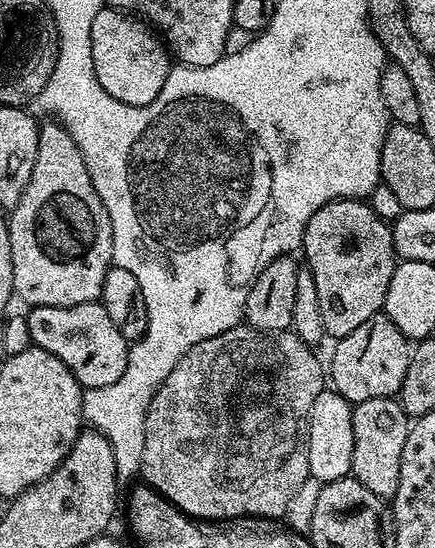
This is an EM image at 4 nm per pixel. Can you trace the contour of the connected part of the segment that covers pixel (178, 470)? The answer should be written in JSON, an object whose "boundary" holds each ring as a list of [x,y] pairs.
{"boundary":[[[248,325],[232,327],[227,329],[227,333],[219,333],[219,337],[207,337],[207,341],[199,341],[199,345],[191,345],[191,349],[183,353],[175,369],[171,369],[171,373],[161,382],[161,388],[155,392],[149,403],[149,412],[145,414],[145,444],[140,478],[160,493],[166,501],[173,503],[183,514],[194,520],[230,520],[241,516],[261,516],[265,519],[280,520],[284,516],[287,505],[291,505],[291,497],[295,497],[299,485],[303,485],[303,481],[311,477],[307,424],[311,405],[315,405],[315,397],[319,397],[319,393],[327,387],[326,368],[323,363],[321,367],[313,351],[316,350],[310,344],[303,342],[292,329],[279,331],[279,339],[276,339],[272,333],[256,331]]]}

